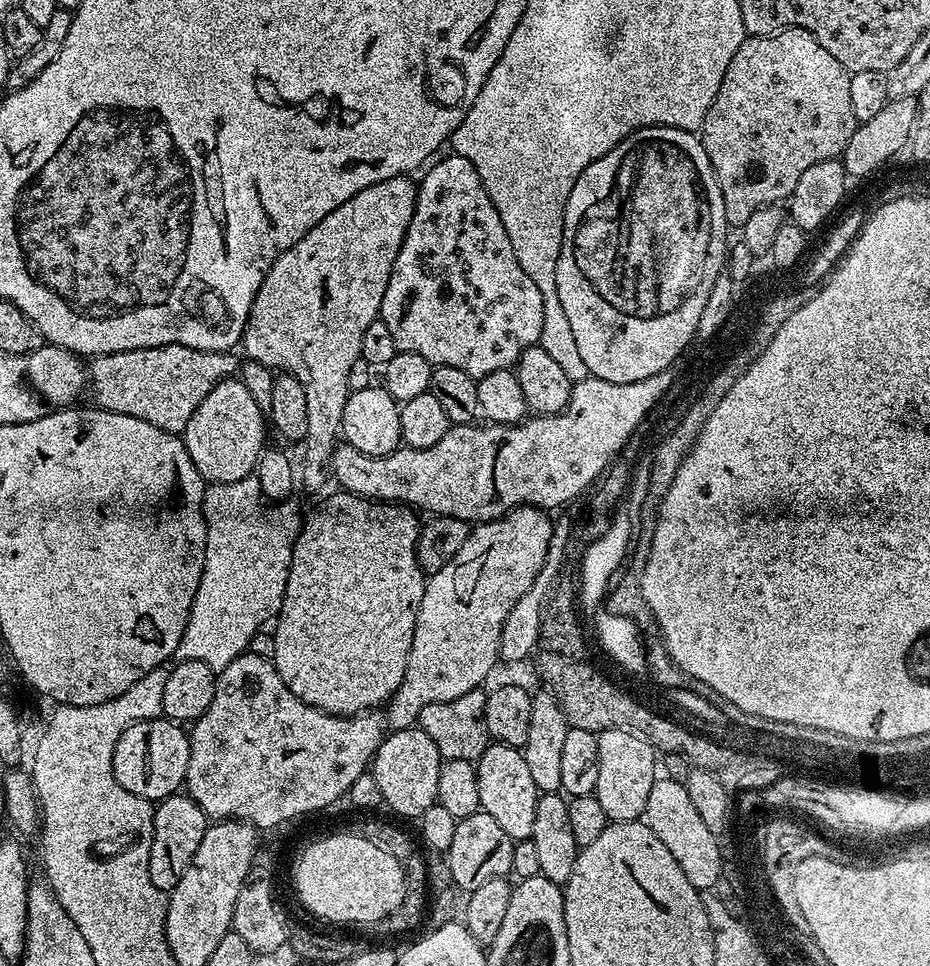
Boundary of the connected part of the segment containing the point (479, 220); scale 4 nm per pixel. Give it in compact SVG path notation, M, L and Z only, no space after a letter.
M448 154L445 160L439 160L437 159L423 173L425 176L418 180L416 209L412 215L406 238L398 250L398 258L394 262L386 286L386 294L382 294L379 319L384 320L390 334L394 334L394 342L399 351L422 354L422 358L426 358L433 366L454 366L454 370L466 370L466 374L481 378L496 370L511 369L527 348L539 345L544 322L542 290L538 290L538 286L534 286L530 274L526 274L526 270L522 270L522 266L518 266L518 258L514 258L514 246L510 246L506 226L502 226L502 218L498 218L498 210L494 210L494 202L490 202L490 194L486 190L486 186L482 186L482 178L478 178L478 170L474 170L474 166L466 158L455 154Z

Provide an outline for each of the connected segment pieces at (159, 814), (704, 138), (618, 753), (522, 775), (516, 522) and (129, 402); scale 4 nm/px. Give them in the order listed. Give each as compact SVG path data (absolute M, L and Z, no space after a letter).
M187 794L168 796L155 805L148 869L150 882L154 882L160 892L168 894L174 886L178 886L182 874L186 874L186 866L192 864L194 850L198 850L209 823L208 815Z
M784 28L781 32L773 32L770 36L748 36L742 42L742 46L738 46L738 54L734 54L734 58L730 58L730 66L726 66L722 86L698 132L700 145L706 150L706 158L710 158L710 166L714 170L716 181L722 190L726 222L730 226L743 226L747 219L760 208L779 205L781 202L787 201L792 195L794 186L798 186L798 178L802 178L802 173L810 170L810 166L814 166L814 162L826 162L843 157L846 142L850 142L857 123L854 106L850 106L850 74L842 66L842 62L838 62L838 58L834 58L834 54L830 54L830 50L821 46L818 38L814 38L814 34L801 28Z
M606 729L598 735L598 786L595 795L602 802L609 821L640 820L646 810L646 798L658 778L658 753L634 731Z
M489 743L488 749L475 761L478 774L478 798L480 807L512 841L529 839L534 830L534 806L538 795L534 786L534 778L530 778L530 770L526 766L523 751L505 744Z
M521 506L513 508L506 516L499 516L497 520L477 523L469 531L466 542L462 542L462 550L458 550L458 554L454 554L446 566L425 579L408 669L398 690L386 704L386 724L391 731L413 727L420 719L422 706L430 706L430 702L454 702L454 698L462 698L462 694L470 694L470 690L485 683L483 680L500 660L500 639L514 602L518 602L518 598L530 590L534 578L538 578L546 562L554 527L548 516L547 511L539 508Z
M177 344L97 356L90 364L90 396L92 392L93 398L96 399L93 400L95 407L126 414L130 418L142 418L142 422L150 422L150 426L158 426L158 430L183 434L190 416L198 406L202 406L214 386L237 375L234 357L232 352L207 352Z

